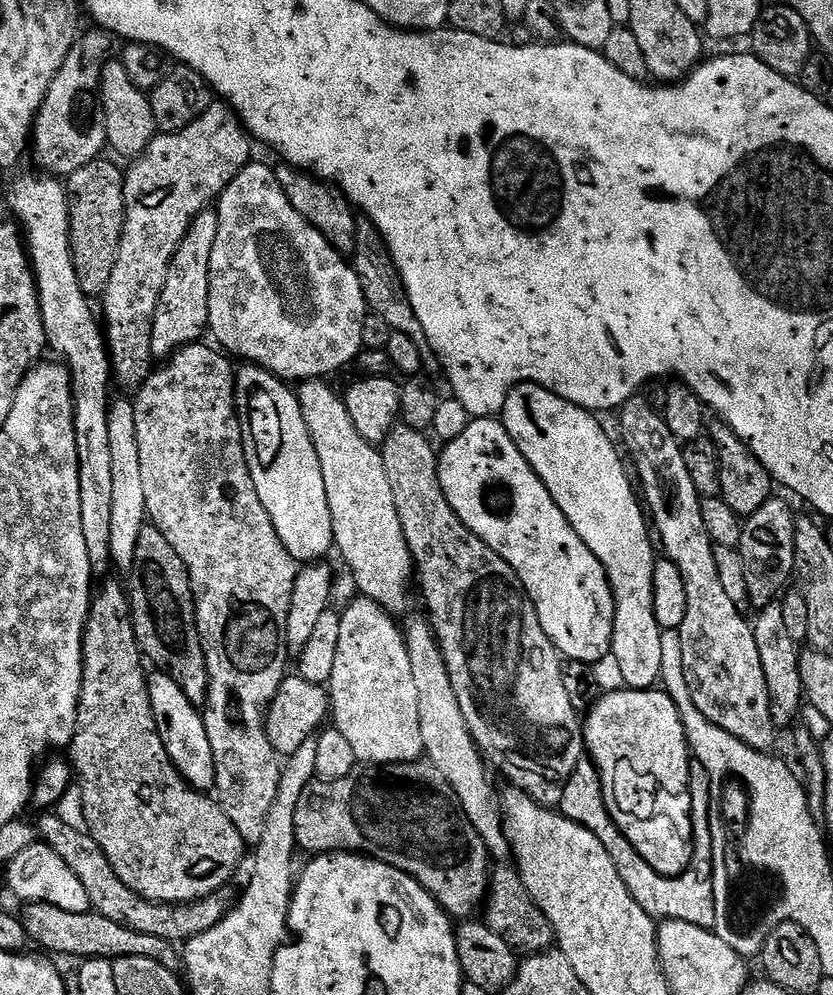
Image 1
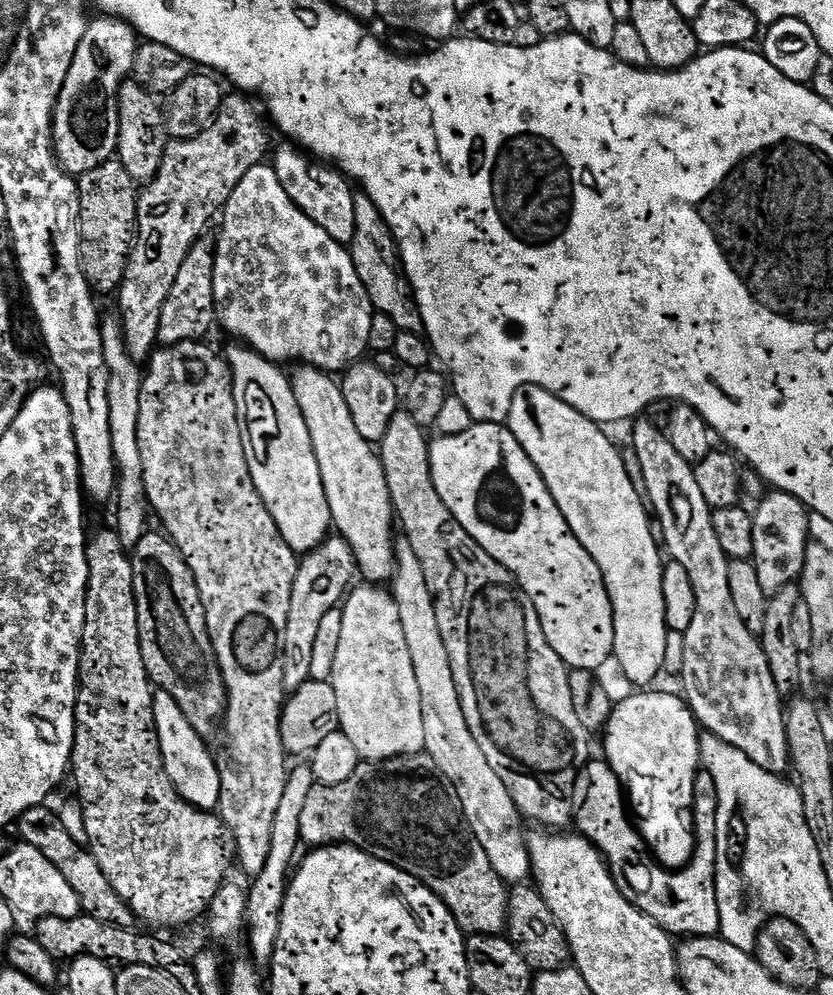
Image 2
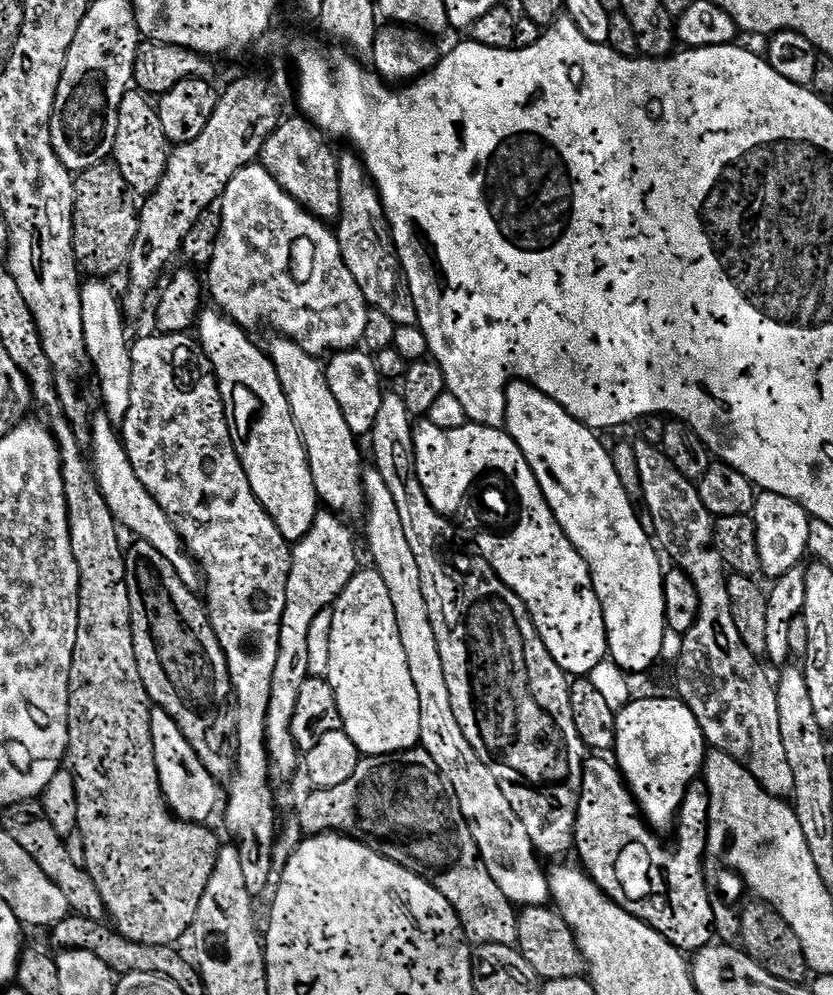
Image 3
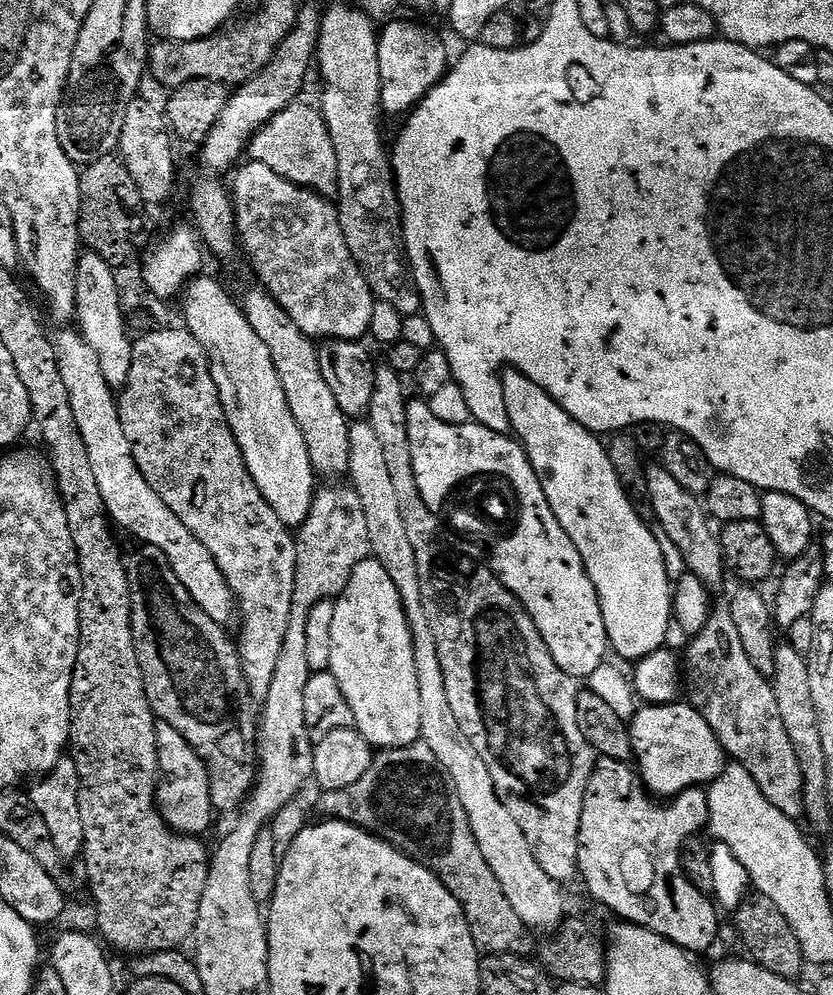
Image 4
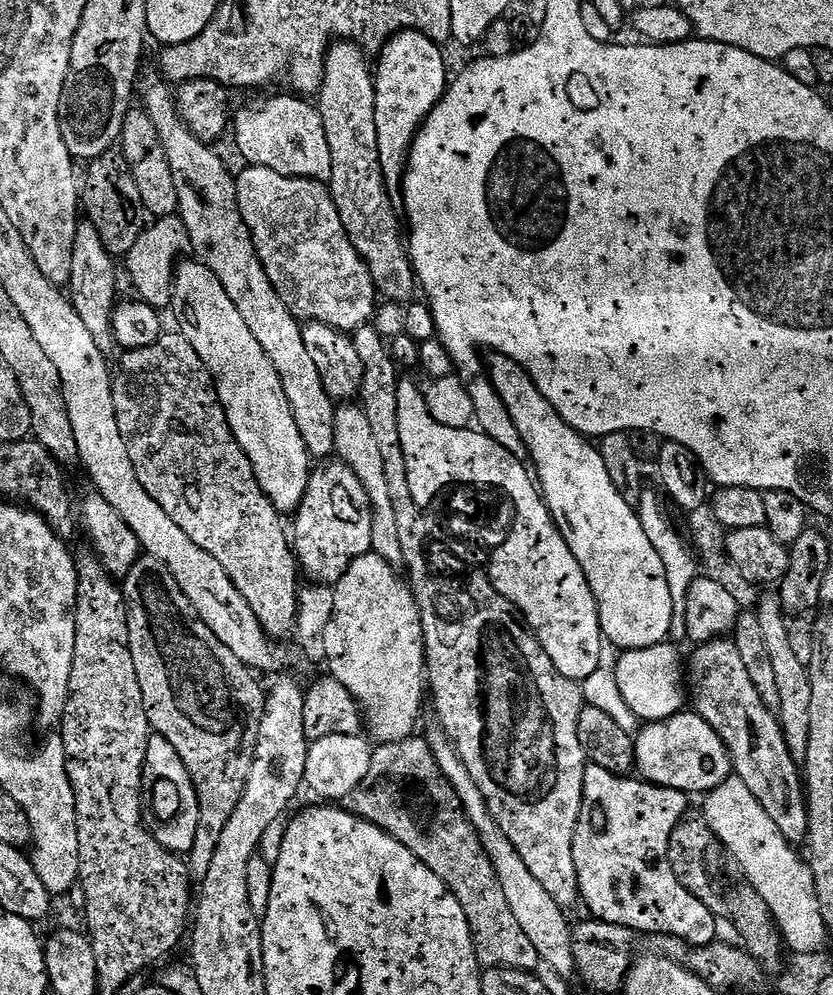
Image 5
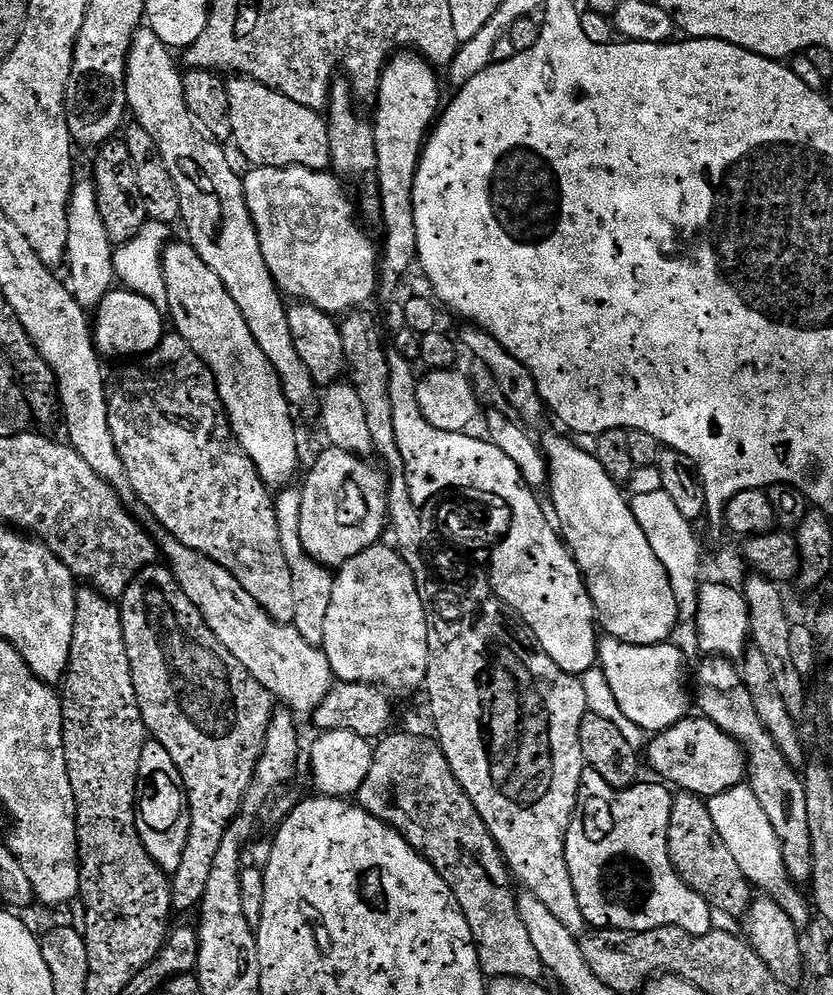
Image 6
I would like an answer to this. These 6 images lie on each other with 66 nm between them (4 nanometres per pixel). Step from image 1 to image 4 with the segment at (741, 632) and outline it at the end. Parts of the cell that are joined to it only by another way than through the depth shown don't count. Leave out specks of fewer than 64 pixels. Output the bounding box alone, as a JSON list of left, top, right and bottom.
[647,466,804,821]

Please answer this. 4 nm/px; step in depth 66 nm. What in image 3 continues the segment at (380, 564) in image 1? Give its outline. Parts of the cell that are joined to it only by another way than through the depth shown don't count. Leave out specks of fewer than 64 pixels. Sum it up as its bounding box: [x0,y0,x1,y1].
[266,334,366,518]

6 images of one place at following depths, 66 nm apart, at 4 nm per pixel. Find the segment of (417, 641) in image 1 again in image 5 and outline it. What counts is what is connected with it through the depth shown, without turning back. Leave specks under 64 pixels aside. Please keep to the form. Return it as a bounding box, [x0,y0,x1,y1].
[334,402,577,979]

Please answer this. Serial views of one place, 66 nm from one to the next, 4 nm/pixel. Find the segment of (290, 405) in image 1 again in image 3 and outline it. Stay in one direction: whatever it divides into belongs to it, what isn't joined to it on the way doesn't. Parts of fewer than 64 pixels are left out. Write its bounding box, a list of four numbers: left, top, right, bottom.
[198,310,322,542]

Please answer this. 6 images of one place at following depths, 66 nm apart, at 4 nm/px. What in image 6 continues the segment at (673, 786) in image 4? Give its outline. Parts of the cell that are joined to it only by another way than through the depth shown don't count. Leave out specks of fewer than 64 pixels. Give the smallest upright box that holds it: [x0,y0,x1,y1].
[647,714,747,798]

